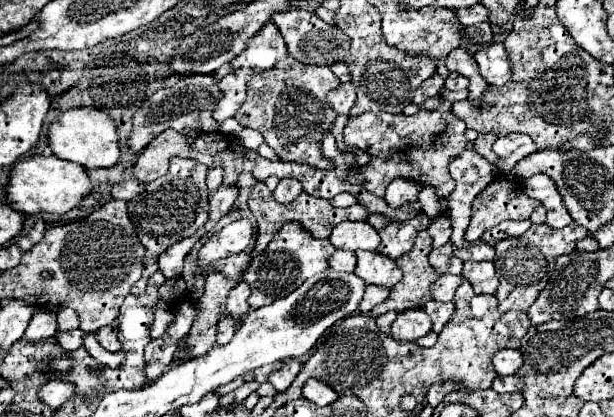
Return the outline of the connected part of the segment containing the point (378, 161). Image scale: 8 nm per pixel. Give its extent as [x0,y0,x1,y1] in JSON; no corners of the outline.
[343,99,473,197]

